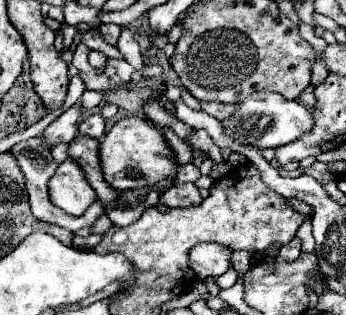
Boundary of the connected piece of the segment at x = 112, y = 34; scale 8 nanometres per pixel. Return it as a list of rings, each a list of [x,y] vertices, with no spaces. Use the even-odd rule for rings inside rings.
[[[102,23],[100,25],[99,31],[102,37],[104,38],[104,40],[108,44],[113,45],[117,43],[122,31],[122,27],[116,24]]]

